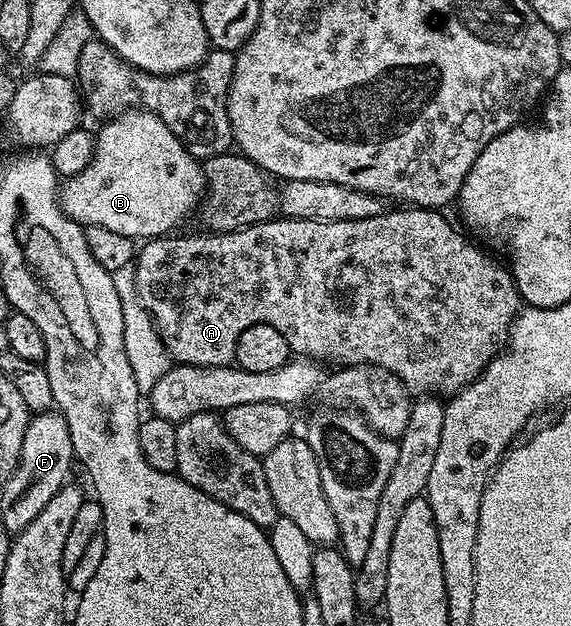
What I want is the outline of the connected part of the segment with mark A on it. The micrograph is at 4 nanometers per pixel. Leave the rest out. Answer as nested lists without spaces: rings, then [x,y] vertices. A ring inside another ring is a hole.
[[[417,206],[401,208],[403,209],[400,212],[387,211],[376,218],[358,218],[352,222],[304,222],[275,218],[235,232],[206,232],[201,234],[202,236],[178,236],[182,234],[160,236],[145,241],[137,249],[134,285],[140,302],[154,319],[156,330],[171,361],[194,364],[198,368],[225,368],[233,365],[236,342],[240,342],[240,334],[244,334],[248,326],[267,324],[276,326],[276,330],[281,332],[293,334],[296,337],[297,347],[299,344],[302,348],[322,348],[321,359],[331,360],[334,366],[383,368],[396,374],[396,378],[400,378],[400,382],[404,382],[404,386],[412,394],[417,394],[419,397],[449,398],[470,385],[506,347],[506,341],[510,338],[510,325],[520,312],[520,297],[509,271],[503,265],[501,268],[494,261],[486,260],[484,253],[454,232],[453,226],[442,217],[441,211]]]

